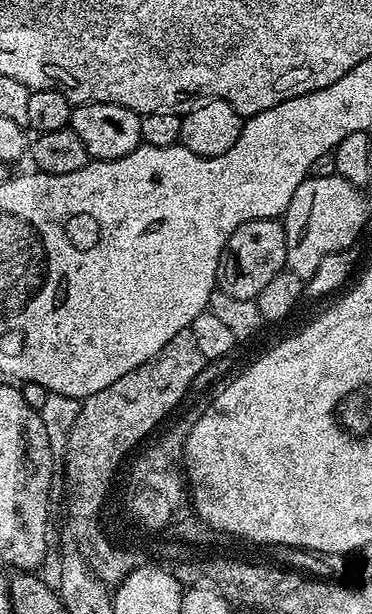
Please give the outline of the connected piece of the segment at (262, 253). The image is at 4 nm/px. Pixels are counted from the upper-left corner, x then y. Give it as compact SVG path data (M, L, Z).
M276 219L247 221L242 223L242 227L238 227L238 231L234 231L234 235L230 235L230 239L226 243L224 255L220 258L219 288L226 295L234 295L234 299L250 299L255 301L257 295L262 291L262 287L266 287L266 283L270 283L270 279L274 279L274 275L285 272L287 263L286 231L283 224Z

